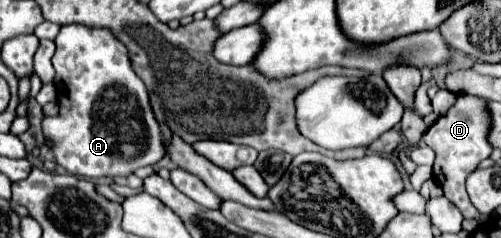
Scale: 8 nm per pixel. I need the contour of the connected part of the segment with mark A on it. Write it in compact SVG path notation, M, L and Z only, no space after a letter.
M66 24L56 36L56 52L52 56L52 66L56 70L54 86L58 96L60 112L56 116L46 116L42 120L44 138L50 142L56 164L68 172L84 178L102 176L128 176L136 168L150 166L164 156L162 134L154 118L148 92L144 82L132 70L130 54L126 46L112 34L110 28L90 28L84 24Z

